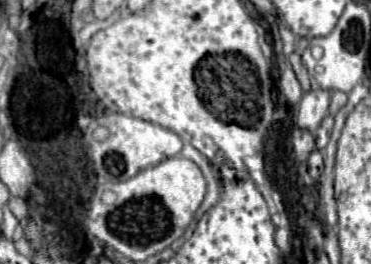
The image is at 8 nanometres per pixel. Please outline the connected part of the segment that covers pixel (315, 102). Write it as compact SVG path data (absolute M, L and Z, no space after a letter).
M313 87L311 91L307 91L299 101L297 125L315 131L323 121L323 117L329 113L329 99L331 99L331 93L319 87Z

